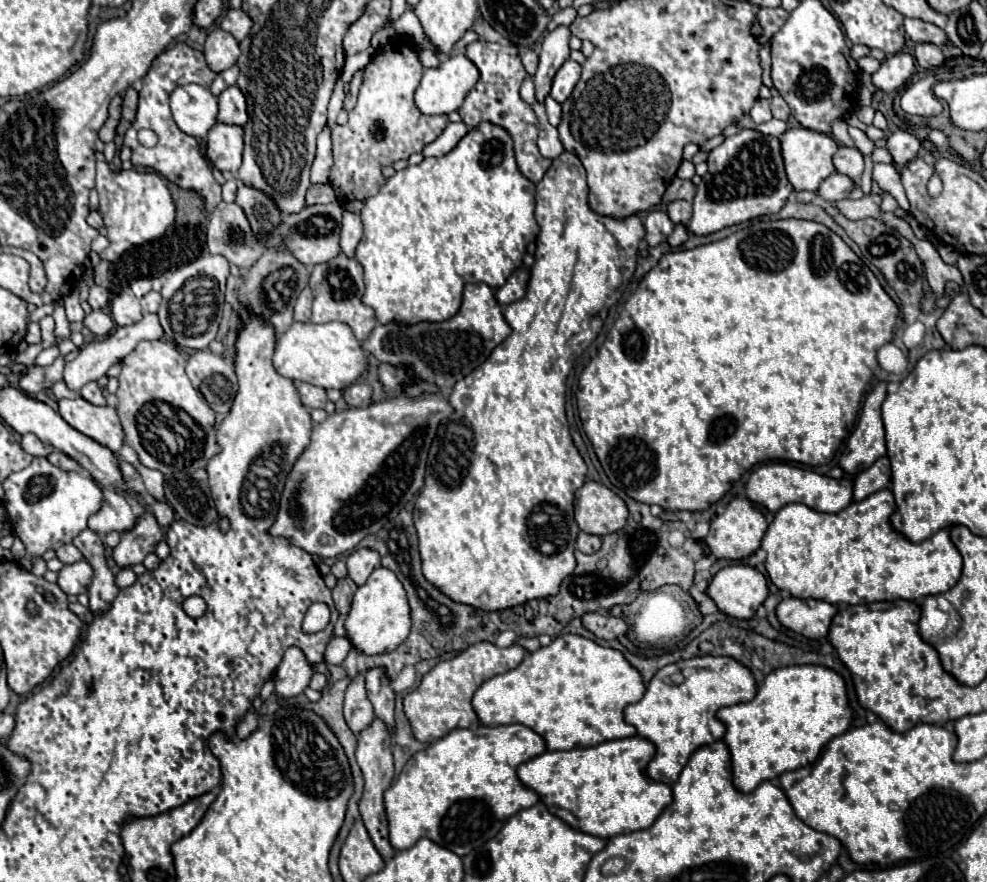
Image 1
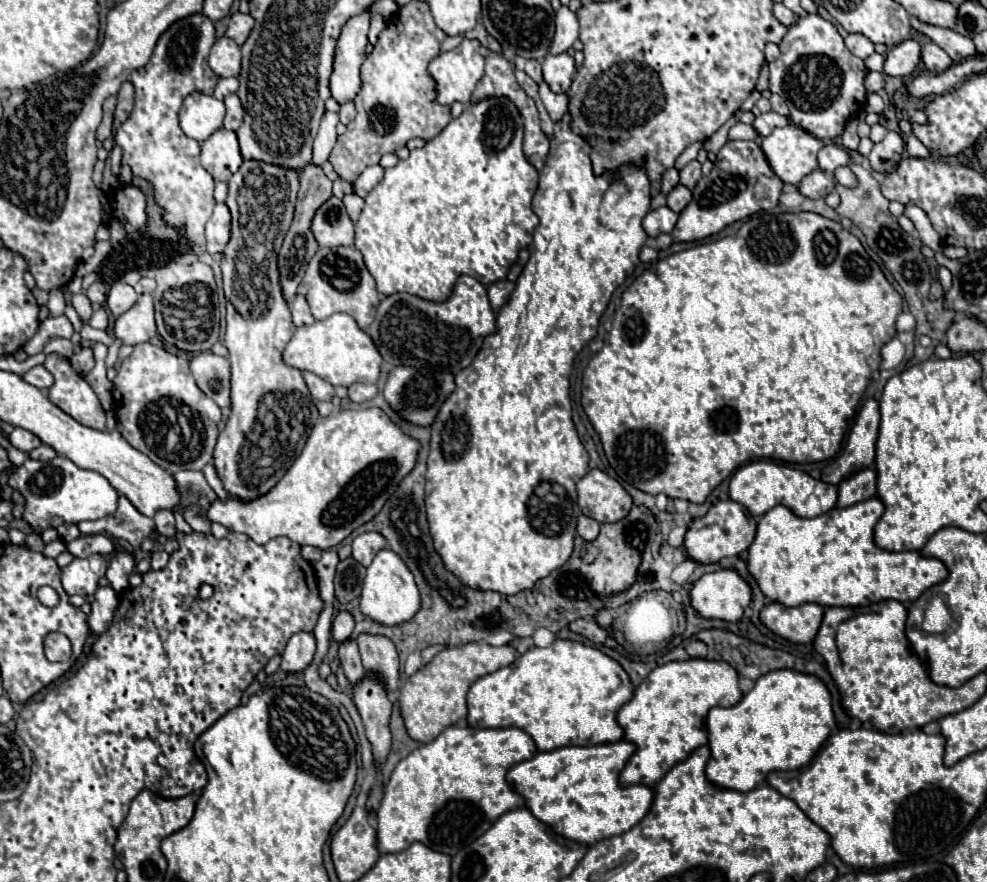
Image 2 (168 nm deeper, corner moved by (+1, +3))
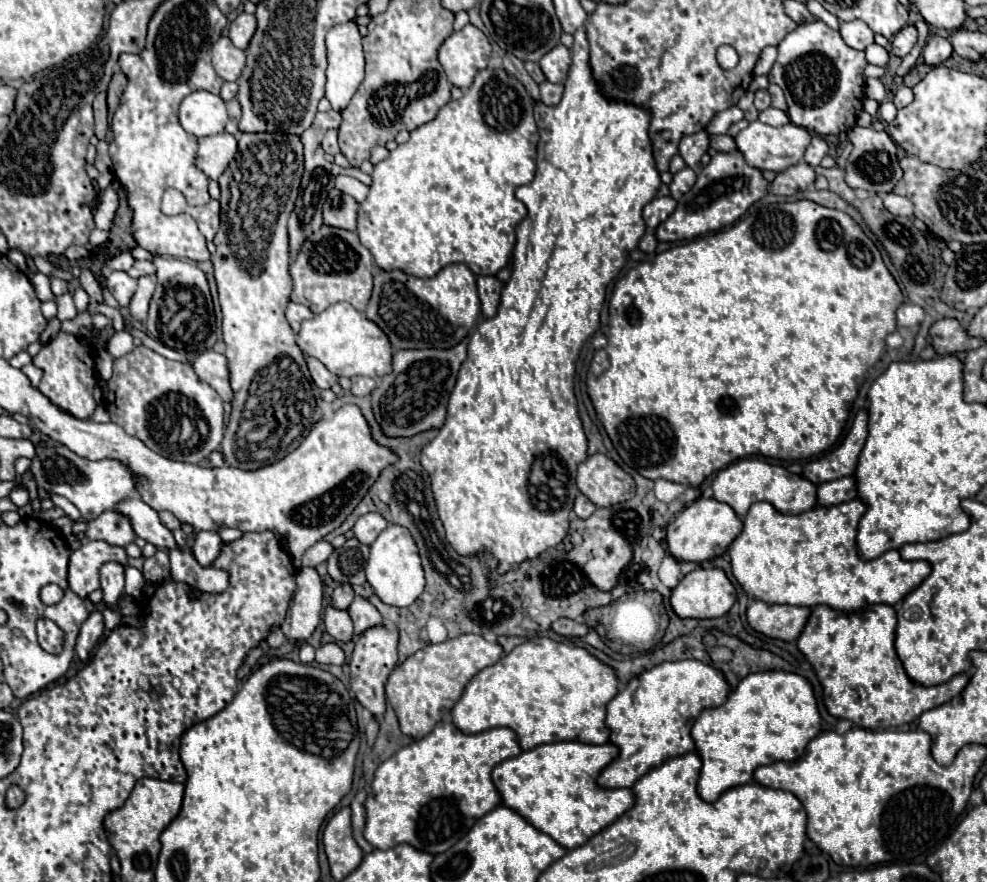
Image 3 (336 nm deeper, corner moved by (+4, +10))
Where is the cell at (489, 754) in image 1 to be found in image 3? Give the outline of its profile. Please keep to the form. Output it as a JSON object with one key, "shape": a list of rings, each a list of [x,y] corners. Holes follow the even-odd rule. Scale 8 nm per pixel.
{"shape":[[[439,721],[427,737],[413,741],[377,767],[371,793],[365,801],[365,839],[377,849],[391,849],[399,843],[411,843],[415,849],[427,851],[431,855],[451,849],[459,839],[463,839],[463,835],[467,835],[477,819],[501,805],[501,797],[491,781],[491,771],[503,759],[515,757],[519,753],[519,739],[509,727],[495,727],[469,735],[457,729],[453,723]]]}

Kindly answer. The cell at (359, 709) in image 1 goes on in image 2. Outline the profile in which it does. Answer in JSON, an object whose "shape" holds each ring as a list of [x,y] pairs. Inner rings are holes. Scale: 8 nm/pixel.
{"shape":[[[348,638],[348,640],[340,642],[340,644],[338,644],[338,654],[340,654],[340,662],[342,662],[342,668],[344,668],[344,674],[348,676],[348,680],[350,680],[352,684],[360,682],[360,680],[364,678],[366,670],[364,670],[364,666],[362,666],[356,640]]]}

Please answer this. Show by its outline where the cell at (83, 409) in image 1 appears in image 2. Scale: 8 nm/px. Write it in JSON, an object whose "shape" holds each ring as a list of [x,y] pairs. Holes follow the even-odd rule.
{"shape":[[[48,354],[44,366],[54,376],[54,384],[48,388],[50,402],[54,402],[80,424],[94,430],[106,430],[106,414],[98,396],[84,376],[74,372],[68,358],[60,354]]]}

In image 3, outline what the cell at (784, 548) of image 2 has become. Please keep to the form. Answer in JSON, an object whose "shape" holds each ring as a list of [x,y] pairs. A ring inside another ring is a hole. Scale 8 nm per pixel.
{"shape":[[[859,499],[831,507],[813,507],[799,515],[783,515],[767,501],[753,503],[743,519],[741,535],[729,545],[731,569],[735,579],[743,585],[747,595],[765,603],[785,603],[799,607],[827,605],[839,611],[855,611],[877,603],[897,605],[905,595],[919,587],[919,583],[923,583],[923,579],[931,573],[931,565],[927,561],[905,561],[899,551],[887,551],[869,561],[861,559],[855,537],[857,523],[865,511],[867,507]]]}

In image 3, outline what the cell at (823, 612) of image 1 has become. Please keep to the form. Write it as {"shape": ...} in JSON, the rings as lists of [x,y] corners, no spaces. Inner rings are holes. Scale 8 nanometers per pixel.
{"shape":[[[753,599],[747,607],[747,621],[755,631],[783,641],[795,641],[801,635],[809,615],[809,607],[767,605],[757,599]]]}

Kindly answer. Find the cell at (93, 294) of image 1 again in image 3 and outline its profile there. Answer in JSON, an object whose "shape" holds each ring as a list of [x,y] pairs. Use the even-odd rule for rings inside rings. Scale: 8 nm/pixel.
{"shape":[[[81,271],[81,275],[79,275],[79,283],[81,283],[81,287],[87,291],[87,295],[91,297],[91,299],[95,299],[95,301],[103,301],[103,293],[101,293],[101,287],[99,287],[99,281],[95,279],[95,275],[91,273],[91,271]]]}

